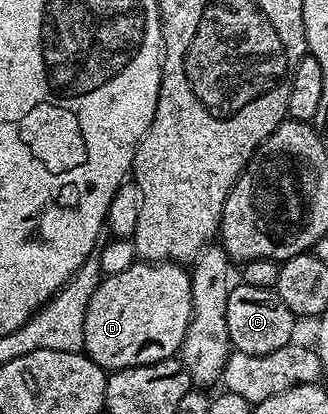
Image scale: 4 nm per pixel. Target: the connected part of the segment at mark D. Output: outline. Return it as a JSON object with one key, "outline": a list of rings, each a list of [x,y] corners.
{"outline":[[[170,260],[133,263],[96,284],[85,310],[83,352],[111,372],[170,360],[183,347],[192,310],[191,273],[184,265]]]}

